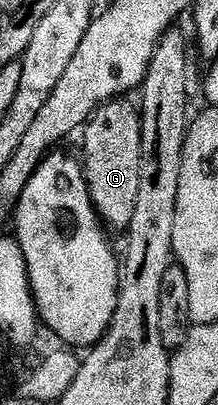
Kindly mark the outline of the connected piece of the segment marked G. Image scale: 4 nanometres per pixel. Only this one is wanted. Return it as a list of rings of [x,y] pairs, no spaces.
[[[129,99],[109,101],[95,110],[84,126],[84,133],[83,168],[93,206],[110,230],[128,230],[135,215],[141,178],[141,114],[138,106],[134,102],[132,105]]]

